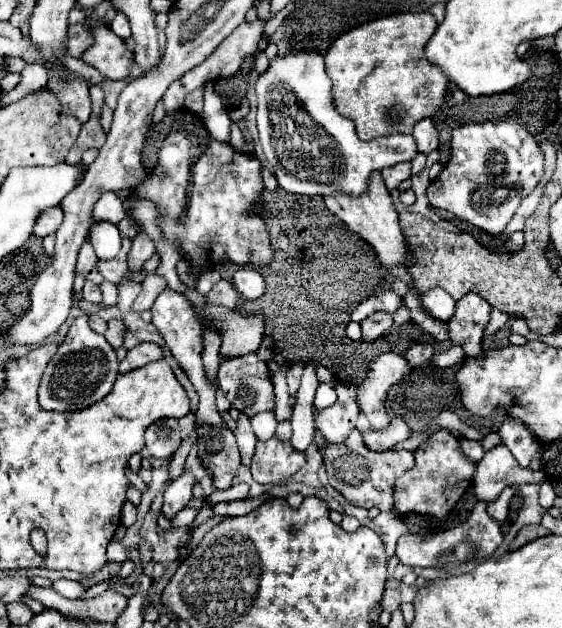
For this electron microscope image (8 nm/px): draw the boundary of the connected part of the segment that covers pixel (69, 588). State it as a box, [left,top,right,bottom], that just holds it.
[53,580,85,598]

